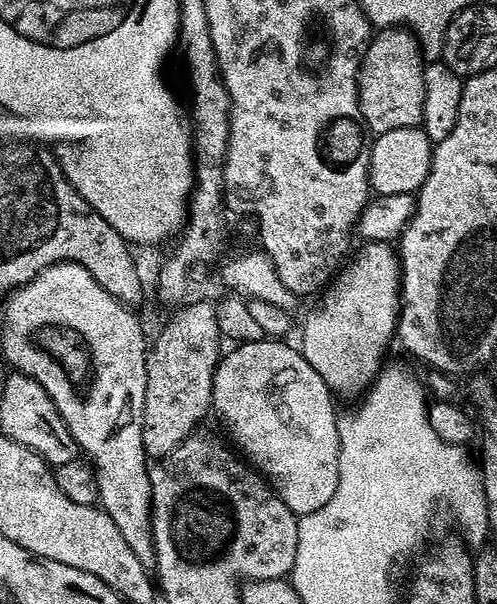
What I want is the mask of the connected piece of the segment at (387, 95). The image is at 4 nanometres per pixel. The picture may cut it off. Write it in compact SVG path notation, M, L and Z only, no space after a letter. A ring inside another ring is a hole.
M384 28L373 33L358 66L358 101L362 121L371 133L416 128L424 114L424 70L422 48L406 28Z

